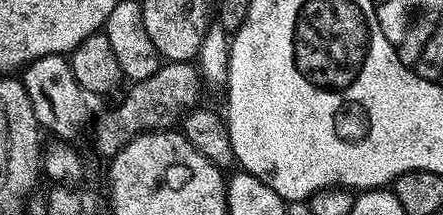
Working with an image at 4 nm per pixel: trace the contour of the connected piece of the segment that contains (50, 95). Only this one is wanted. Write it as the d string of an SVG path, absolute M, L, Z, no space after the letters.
M54 53L33 59L28 65L22 66L21 80L29 95L35 118L46 132L48 129L49 132L56 133L59 139L73 139L71 137L83 128L88 128L93 117L93 112L87 106L89 95L80 87L77 79L73 79L73 67L64 54Z

